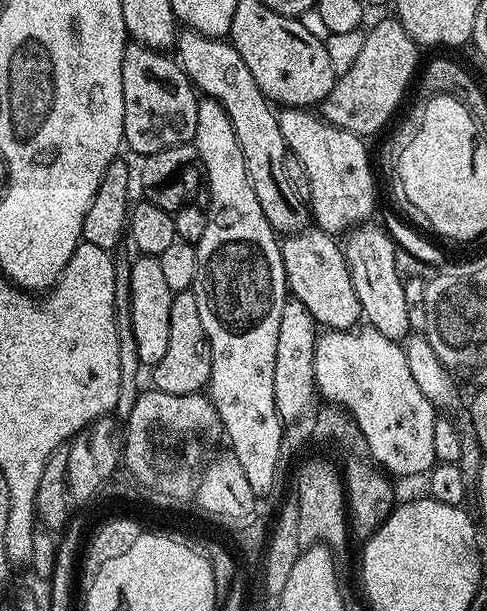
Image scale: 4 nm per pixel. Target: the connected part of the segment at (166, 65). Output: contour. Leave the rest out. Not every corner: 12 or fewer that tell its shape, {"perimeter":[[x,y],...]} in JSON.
{"perimeter":[[127,44],[124,145],[145,159],[196,135],[173,56]]}

